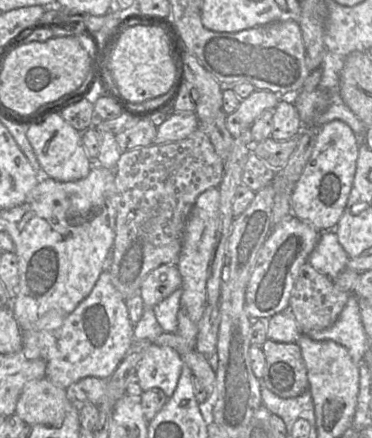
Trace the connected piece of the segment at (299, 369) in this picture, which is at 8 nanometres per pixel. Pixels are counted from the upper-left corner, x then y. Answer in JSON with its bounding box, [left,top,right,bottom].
[261,339,308,398]

